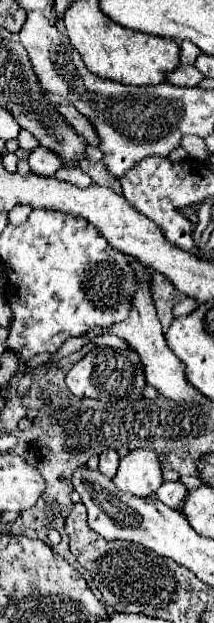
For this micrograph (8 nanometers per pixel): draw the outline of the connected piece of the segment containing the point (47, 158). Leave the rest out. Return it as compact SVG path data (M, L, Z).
M38 146L30 152L28 156L28 164L30 164L30 170L40 174L40 176L54 176L56 170L60 170L64 166L60 154L44 148L44 146Z

